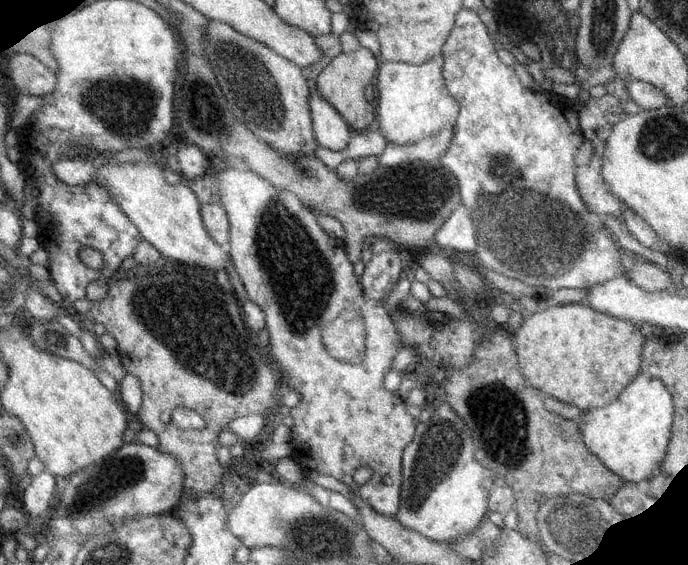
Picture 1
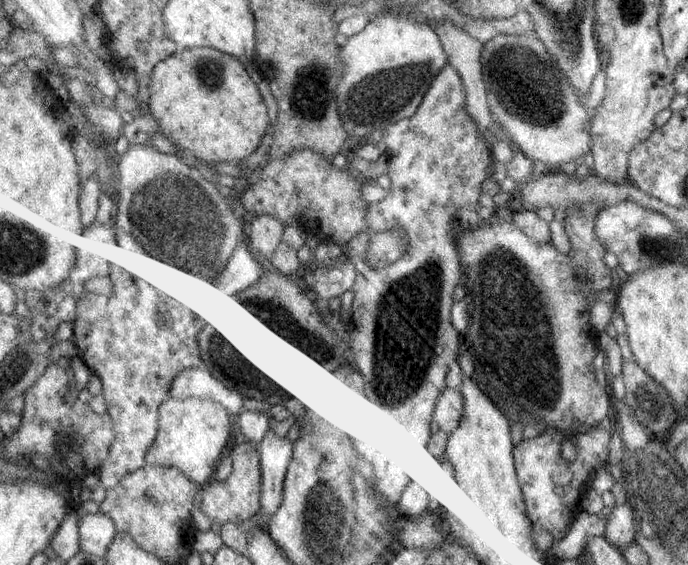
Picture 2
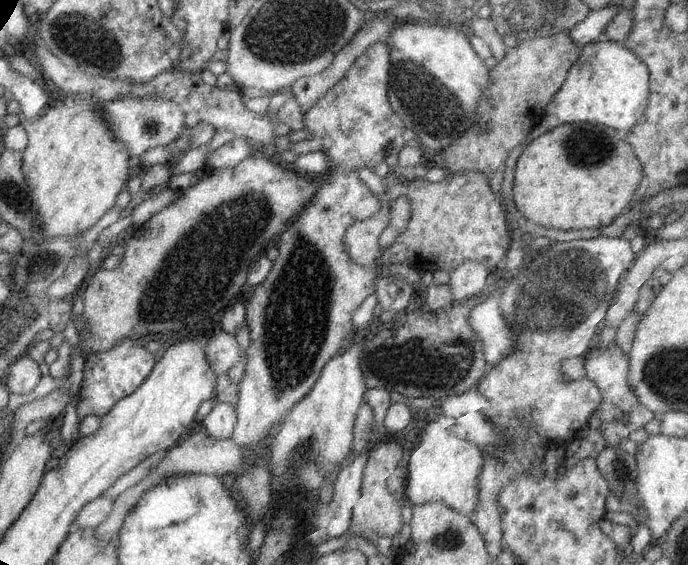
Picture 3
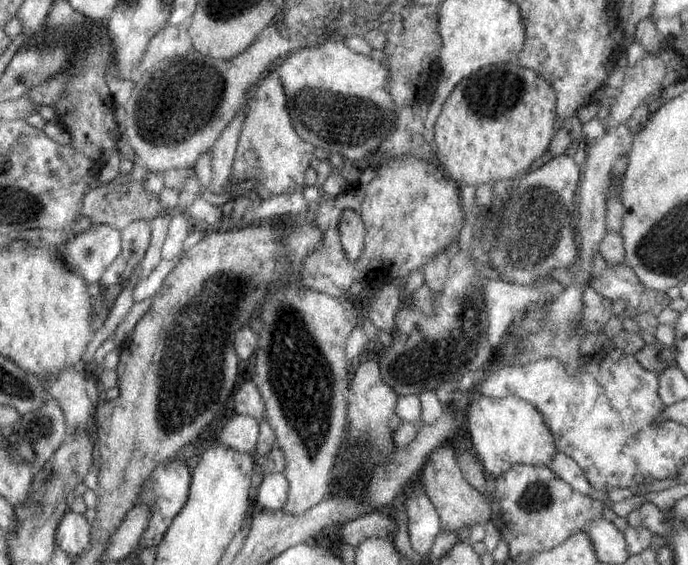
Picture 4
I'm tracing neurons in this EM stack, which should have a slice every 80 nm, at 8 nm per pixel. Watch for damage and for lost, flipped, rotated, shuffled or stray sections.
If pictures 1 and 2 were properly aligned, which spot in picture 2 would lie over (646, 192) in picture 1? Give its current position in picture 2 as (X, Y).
(63, 211)

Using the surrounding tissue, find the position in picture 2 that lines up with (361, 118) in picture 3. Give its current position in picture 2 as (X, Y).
(426, 140)

